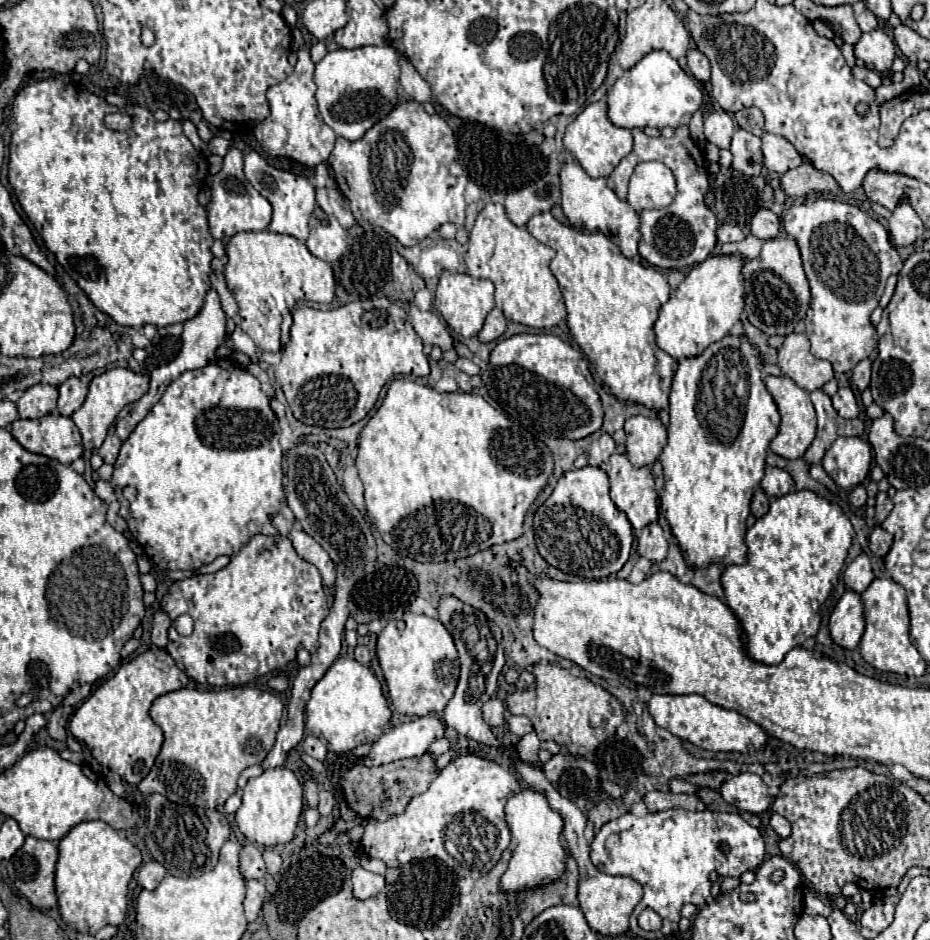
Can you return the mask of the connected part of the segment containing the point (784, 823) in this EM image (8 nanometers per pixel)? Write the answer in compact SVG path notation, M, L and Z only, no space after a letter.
M772 813L770 817L770 827L780 835L780 837L788 837L790 835L790 823L786 817L778 815L778 813Z

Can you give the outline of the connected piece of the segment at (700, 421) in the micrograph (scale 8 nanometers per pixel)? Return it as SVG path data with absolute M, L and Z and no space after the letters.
M724 337L716 343L712 343L704 353L696 355L696 357L686 357L678 361L678 369L674 375L674 383L672 383L672 393L670 393L670 427L668 427L668 443L660 455L660 461L664 465L664 493L660 497L660 507L666 515L666 521L680 545L680 549L684 551L684 559L688 565L710 565L710 561L718 561L722 565L740 565L746 563L746 543L744 543L744 535L746 535L746 519L750 515L750 499L756 491L756 487L760 485L762 477L764 477L764 459L768 453L768 445L770 441L776 437L778 427L780 427L780 413L778 407L772 399L772 395L768 393L764 381L762 381L762 353L756 349L756 345L746 337Z

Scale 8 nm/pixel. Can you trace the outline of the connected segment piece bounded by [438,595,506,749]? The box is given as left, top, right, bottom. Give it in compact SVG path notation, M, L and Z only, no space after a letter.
M454 595L440 597L438 621L452 635L456 649L458 649L458 655L460 655L460 679L458 679L458 687L454 691L454 697L446 705L444 723L448 727L456 729L458 735L466 735L466 737L478 741L480 745L502 749L502 741L484 723L482 711L480 711L482 703L486 703L490 699L490 695L496 693L496 679L506 663L500 627L496 623L488 621L488 617L480 609L474 609L472 605L462 603Z

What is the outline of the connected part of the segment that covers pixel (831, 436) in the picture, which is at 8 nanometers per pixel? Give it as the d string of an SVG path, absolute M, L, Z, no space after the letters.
M820 389L812 391L810 399L816 407L816 415L818 415L818 433L802 459L806 465L820 465L826 449L836 441L836 437L840 437L840 435L860 437L864 431L864 423L862 423L862 419L838 417L836 409L832 407L830 397Z

